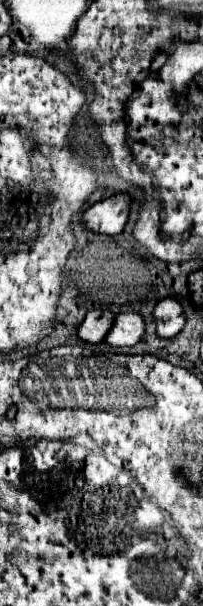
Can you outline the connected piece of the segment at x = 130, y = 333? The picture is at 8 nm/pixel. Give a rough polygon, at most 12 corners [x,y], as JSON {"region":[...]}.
{"region":[[138,312],[116,316],[106,342],[136,346],[146,334]]}

